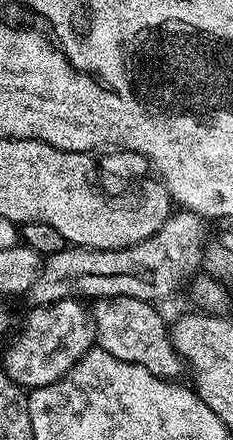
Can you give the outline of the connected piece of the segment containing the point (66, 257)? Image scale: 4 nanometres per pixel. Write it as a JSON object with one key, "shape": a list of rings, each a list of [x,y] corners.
{"shape":[[[176,209],[161,224],[161,228],[144,242],[126,246],[120,250],[90,250],[88,246],[68,245],[66,250],[56,254],[46,255],[39,279],[26,292],[26,301],[31,301],[32,307],[48,306],[57,300],[77,298],[80,300],[94,300],[96,298],[112,298],[113,296],[133,296],[137,300],[158,303],[158,298],[167,298],[179,285],[196,277],[203,266],[203,247],[209,241],[209,230],[205,227],[204,219],[194,214],[192,210]]]}

